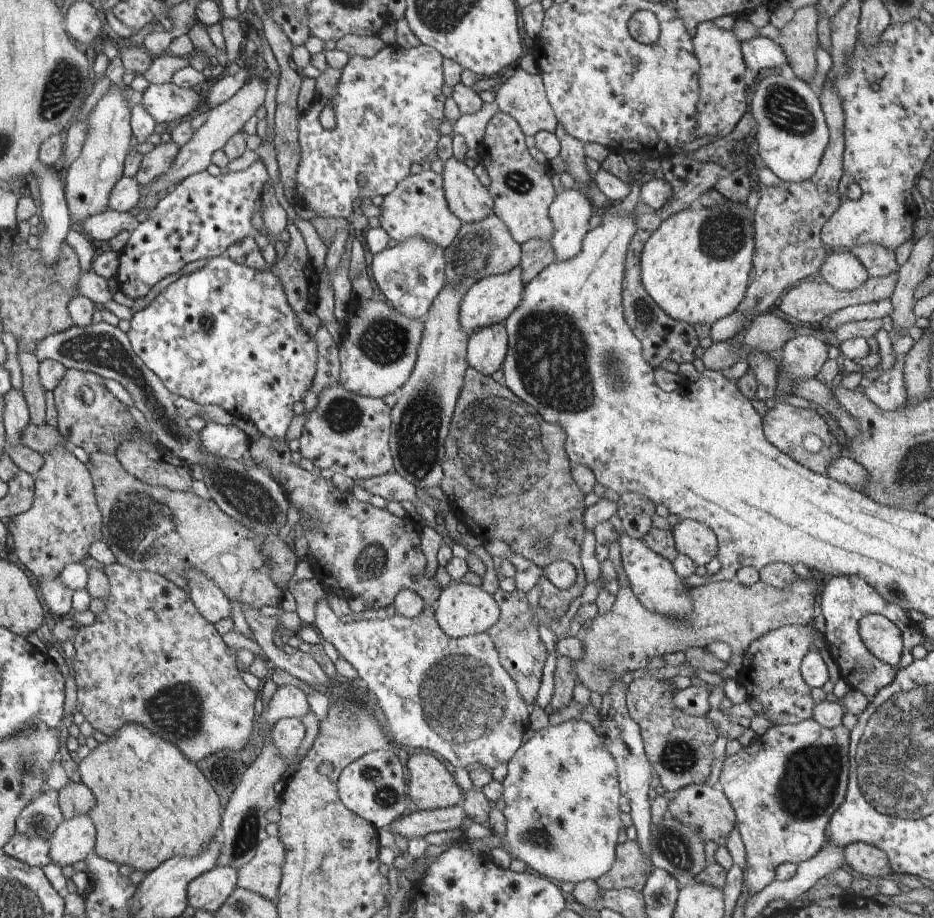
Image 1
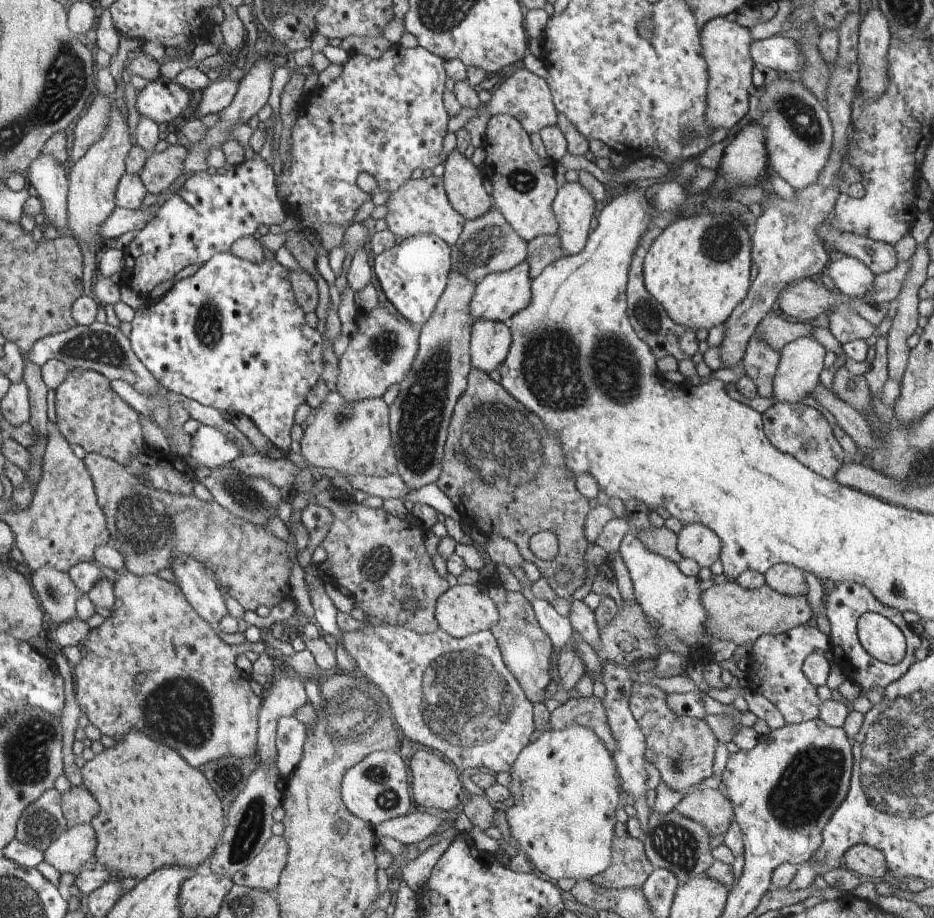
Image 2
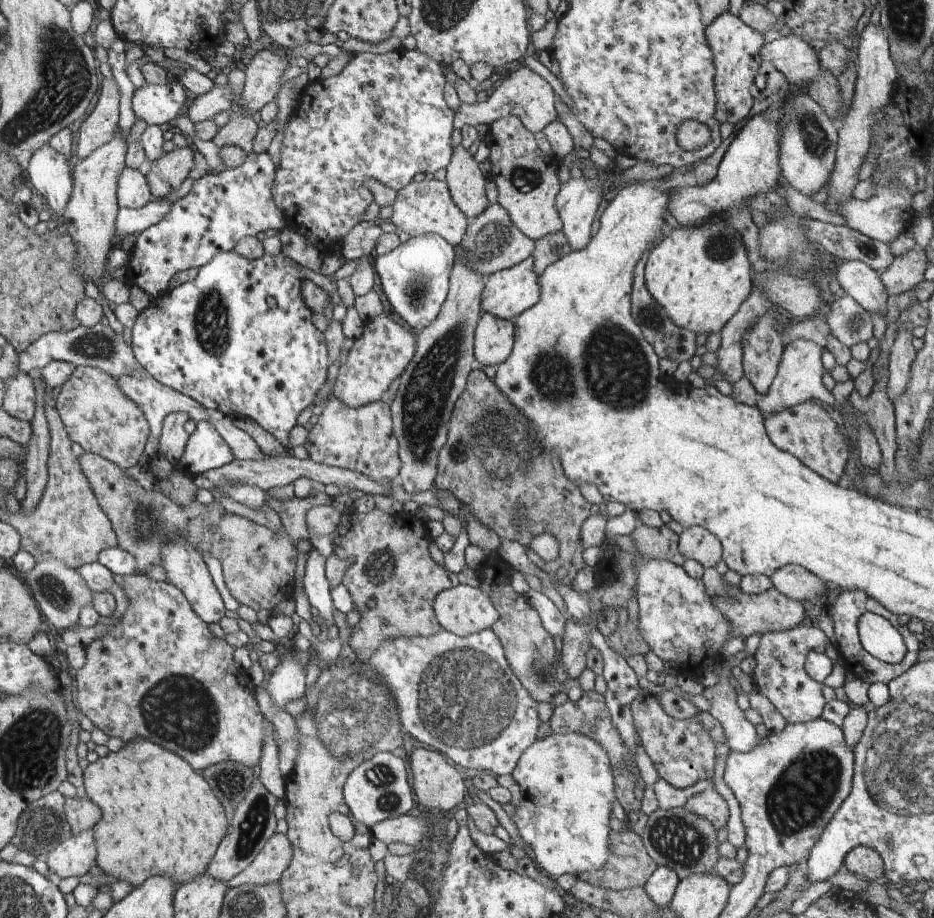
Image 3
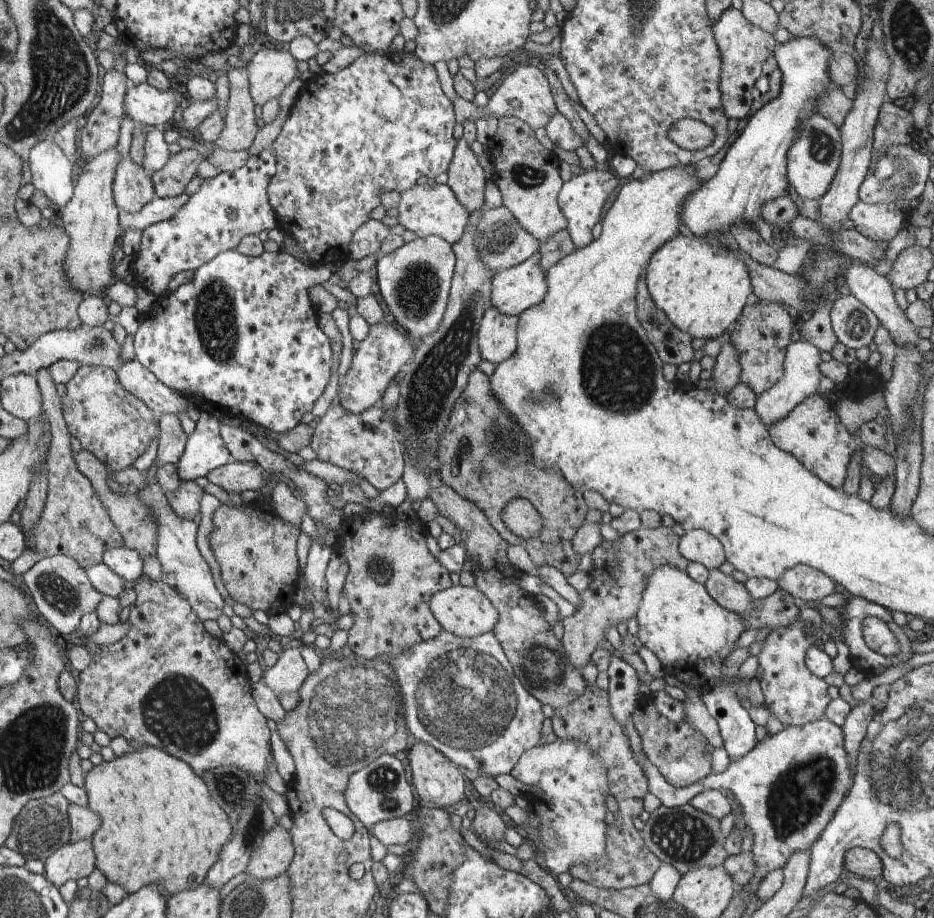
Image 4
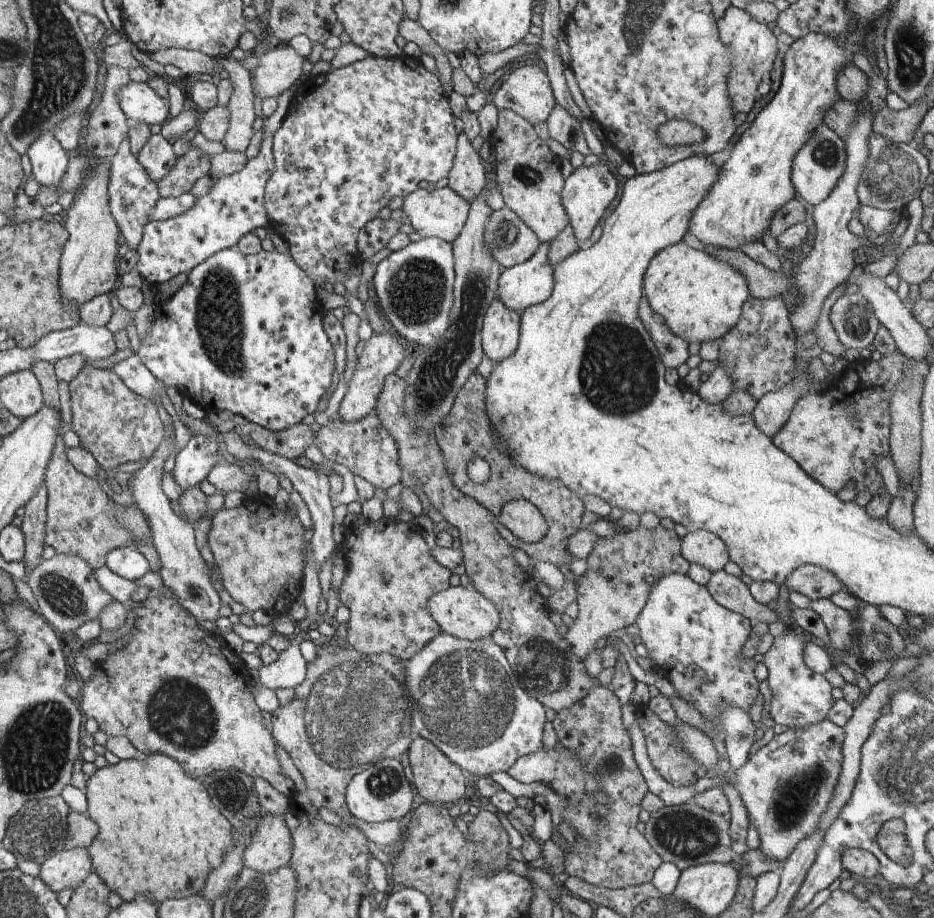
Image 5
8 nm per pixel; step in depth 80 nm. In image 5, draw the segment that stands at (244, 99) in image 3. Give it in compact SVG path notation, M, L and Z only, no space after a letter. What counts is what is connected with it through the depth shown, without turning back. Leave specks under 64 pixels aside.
M287 46L269 50L258 59L259 64L253 70L253 92L263 100L268 96L276 97L297 81L305 58Z

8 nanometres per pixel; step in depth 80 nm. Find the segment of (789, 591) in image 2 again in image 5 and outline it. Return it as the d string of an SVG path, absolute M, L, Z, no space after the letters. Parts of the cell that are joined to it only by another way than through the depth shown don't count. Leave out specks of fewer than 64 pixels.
M801 565L792 570L784 580L788 590L815 599L830 599L843 588L841 581L830 571L817 565Z

